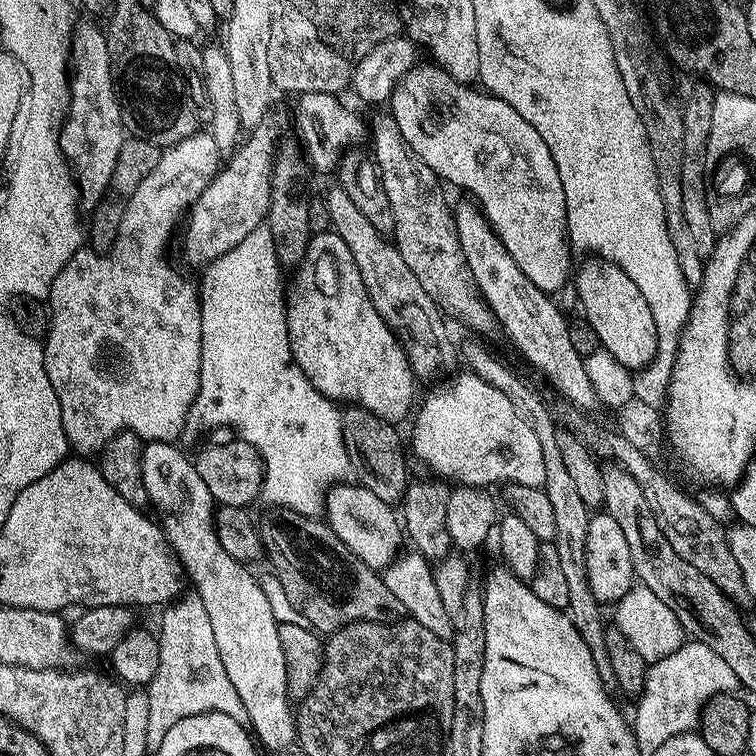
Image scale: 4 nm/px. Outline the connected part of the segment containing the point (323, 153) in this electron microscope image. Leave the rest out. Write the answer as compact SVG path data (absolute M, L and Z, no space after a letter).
M301 92L296 100L296 132L302 151L311 167L328 172L337 167L345 152L355 149L360 139L365 139L366 124L356 112L351 112L340 101L339 95L331 92Z

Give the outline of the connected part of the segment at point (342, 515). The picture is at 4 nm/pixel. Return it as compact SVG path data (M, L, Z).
M341 482L329 488L324 497L322 512L334 534L338 534L338 538L342 538L346 547L358 559L366 562L366 566L383 570L401 551L402 524L397 513L396 516L392 513L395 512L393 505L384 504L382 498L378 498L378 494L370 494L370 490L361 488L359 483Z

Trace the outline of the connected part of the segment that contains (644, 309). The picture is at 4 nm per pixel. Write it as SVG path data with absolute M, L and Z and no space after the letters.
M588 258L584 265L574 272L576 292L580 295L580 308L583 319L594 326L598 334L600 347L609 351L629 370L639 370L648 366L656 354L656 332L654 317L650 314L646 298L641 290L618 265L611 260Z

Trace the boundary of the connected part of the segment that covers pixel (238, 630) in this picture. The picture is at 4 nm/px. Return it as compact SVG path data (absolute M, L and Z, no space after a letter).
M150 440L140 449L142 482L146 486L148 504L158 517L164 537L168 539L168 545L172 547L183 573L187 579L188 576L192 579L191 587L202 598L202 606L206 606L206 615L210 617L210 626L214 630L214 642L218 642L218 654L222 658L222 666L226 666L226 678L230 678L230 686L238 690L238 698L242 698L242 706L246 706L251 735L261 749L280 752L297 743L298 720L294 715L293 701L288 698L286 658L282 658L282 642L278 642L277 620L269 600L262 592L259 579L252 577L253 569L247 563L240 563L226 554L218 542L213 520L214 501L210 490L206 490L206 482L202 482L202 474L198 474L193 457L179 452L176 447L175 443L167 440Z

